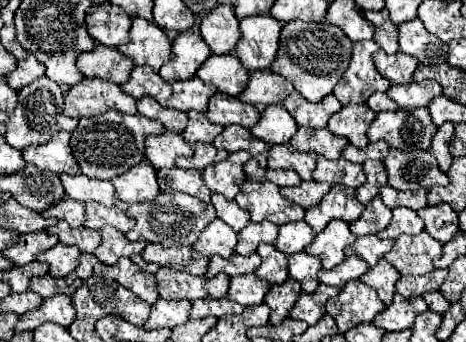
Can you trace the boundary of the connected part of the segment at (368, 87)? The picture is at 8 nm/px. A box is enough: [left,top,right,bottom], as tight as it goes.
[333,40,391,106]

